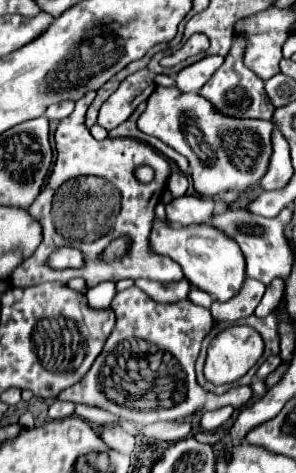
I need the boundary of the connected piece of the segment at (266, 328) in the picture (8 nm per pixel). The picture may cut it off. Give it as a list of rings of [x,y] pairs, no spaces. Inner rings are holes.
[[[277,309],[271,311],[265,319],[249,317],[249,319],[243,319],[243,321],[239,321],[239,323],[247,323],[247,325],[255,327],[255,329],[259,331],[259,335],[263,337],[265,351],[263,351],[261,359],[255,363],[257,367],[259,367],[259,363],[261,363],[263,359],[267,359],[269,355],[279,355],[279,335],[277,335],[277,331],[279,331],[277,325],[279,325],[279,323],[277,323]]]

